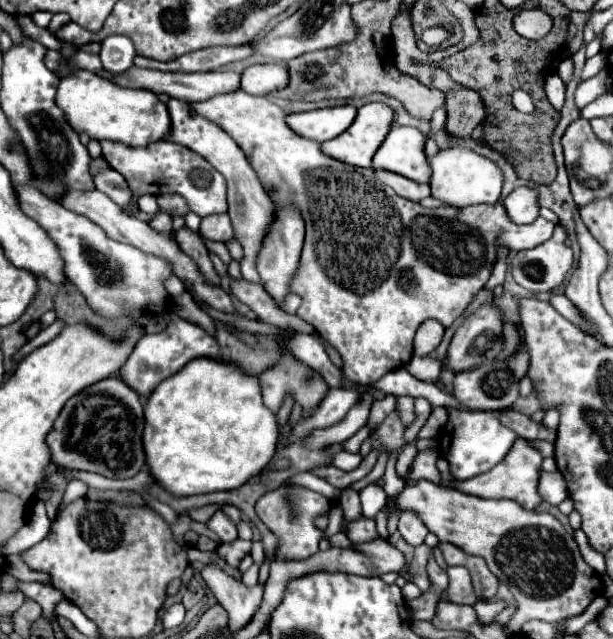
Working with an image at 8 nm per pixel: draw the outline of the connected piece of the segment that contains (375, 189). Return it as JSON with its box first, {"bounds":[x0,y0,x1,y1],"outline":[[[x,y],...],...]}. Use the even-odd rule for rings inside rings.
{"bounds":[193,91,555,383],"outline":[[[235,91],[209,99],[207,103],[197,103],[193,105],[193,111],[223,127],[237,145],[243,145],[243,151],[247,159],[251,159],[251,165],[255,165],[261,183],[279,191],[279,195],[273,195],[279,203],[293,201],[301,209],[307,223],[307,235],[299,269],[291,281],[291,293],[301,297],[301,307],[296,315],[311,323],[315,331],[337,349],[343,359],[343,375],[353,383],[373,383],[395,367],[405,365],[413,355],[415,332],[423,321],[435,319],[445,329],[451,327],[491,277],[497,247],[525,251],[545,243],[553,235],[555,225],[541,217],[529,225],[515,225],[499,201],[465,209],[427,209],[403,199],[391,191],[391,187],[379,183],[371,169],[345,165],[325,155],[317,141],[295,135],[295,131],[285,123],[285,111],[267,97],[253,97],[245,91]]]}

